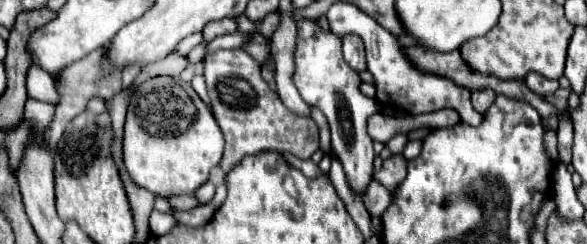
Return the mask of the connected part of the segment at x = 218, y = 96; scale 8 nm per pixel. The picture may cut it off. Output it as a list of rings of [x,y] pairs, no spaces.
[[[242,48],[216,50],[204,56],[204,78],[212,100],[216,122],[224,134],[226,146],[220,168],[228,174],[242,162],[244,156],[264,150],[290,152],[296,158],[308,160],[318,150],[318,126],[310,116],[292,114],[274,90],[262,78],[262,66]]]

